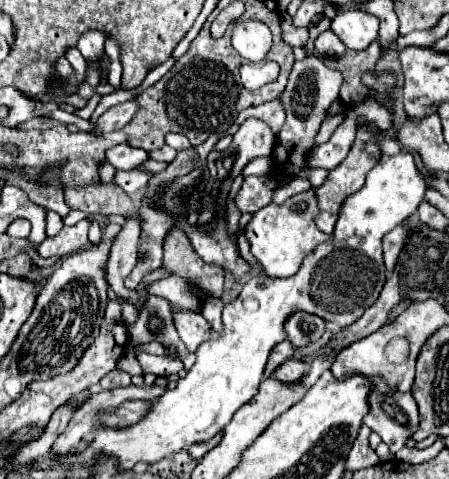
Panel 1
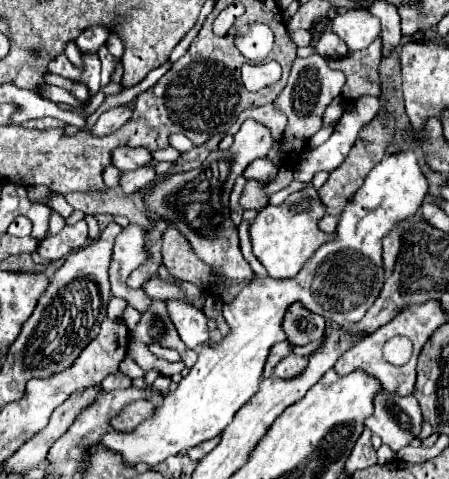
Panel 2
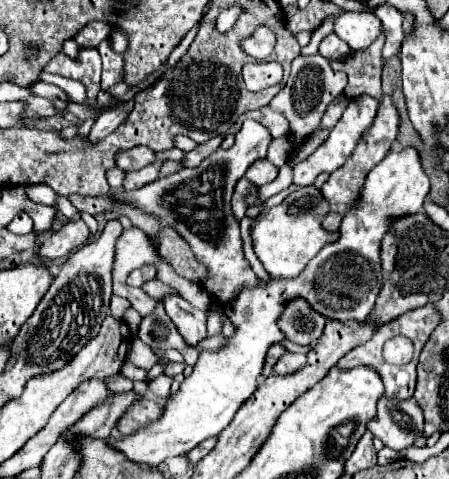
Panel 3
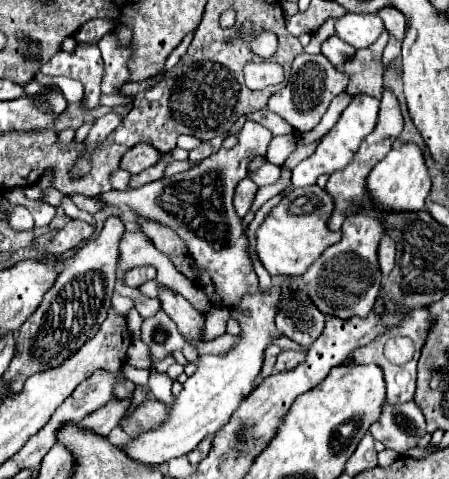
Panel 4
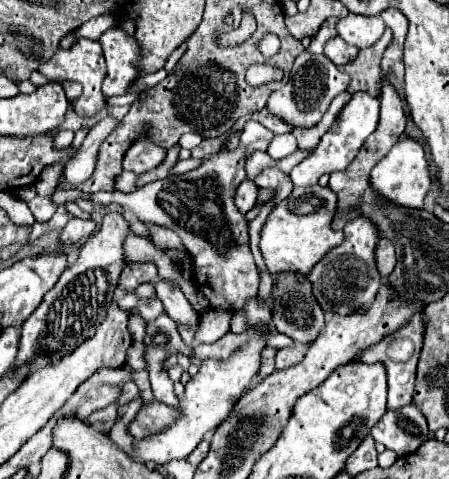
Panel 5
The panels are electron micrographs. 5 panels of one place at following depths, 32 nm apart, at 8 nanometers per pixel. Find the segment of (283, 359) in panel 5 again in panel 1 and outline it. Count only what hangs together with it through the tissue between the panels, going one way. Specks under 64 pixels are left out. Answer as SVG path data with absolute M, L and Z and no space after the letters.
M286 360L278 370L276 370L276 380L280 380L282 384L296 384L304 378L304 374L308 374L308 364L300 362L300 360Z

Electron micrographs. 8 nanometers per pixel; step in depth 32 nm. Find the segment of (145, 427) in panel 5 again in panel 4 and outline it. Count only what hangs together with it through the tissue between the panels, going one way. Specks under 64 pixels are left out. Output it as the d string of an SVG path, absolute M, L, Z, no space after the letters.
M144 400L130 416L122 418L120 426L128 436L134 436L136 432L144 432L144 428L152 428L152 424L160 424L168 416L168 406L156 400Z

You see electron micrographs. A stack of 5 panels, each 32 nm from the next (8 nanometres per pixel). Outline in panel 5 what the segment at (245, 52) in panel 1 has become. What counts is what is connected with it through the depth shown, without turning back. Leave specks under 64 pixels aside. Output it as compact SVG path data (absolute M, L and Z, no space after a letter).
M266 34L264 40L258 42L258 48L260 48L260 52L262 52L266 58L270 58L270 56L274 56L274 54L278 52L280 40L278 40L274 34Z

